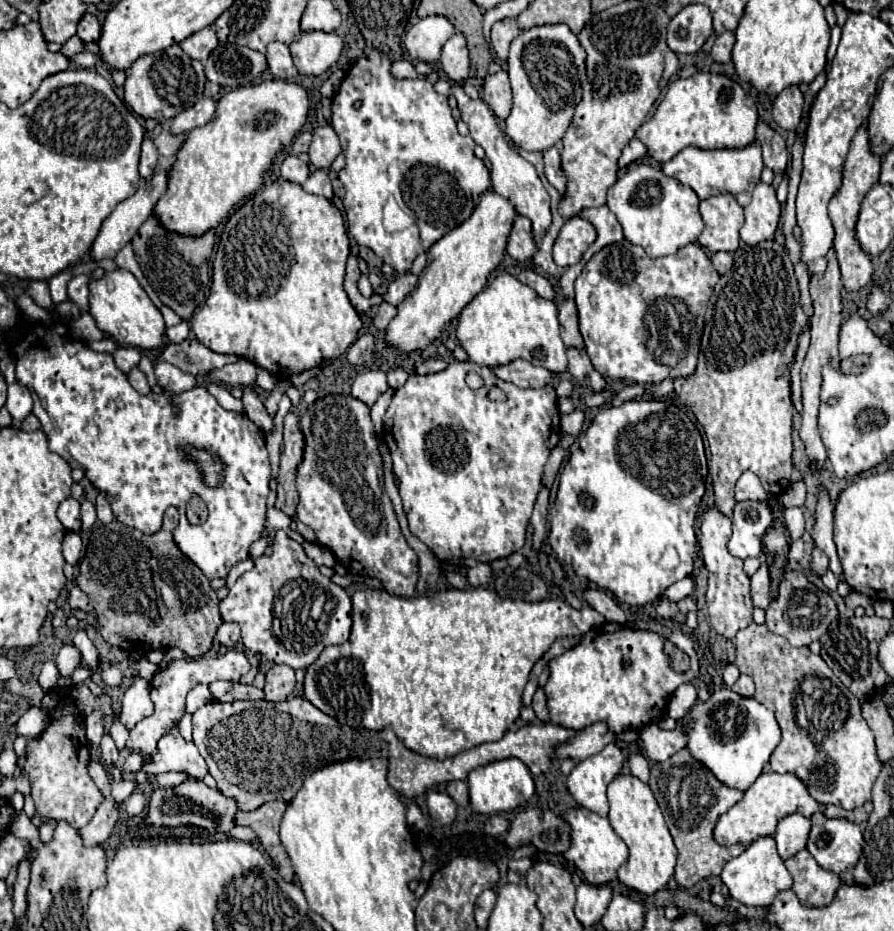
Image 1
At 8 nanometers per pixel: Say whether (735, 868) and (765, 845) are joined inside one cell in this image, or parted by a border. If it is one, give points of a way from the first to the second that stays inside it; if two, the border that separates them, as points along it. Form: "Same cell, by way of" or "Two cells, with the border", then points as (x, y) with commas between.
Same cell, by way of (753, 867)

